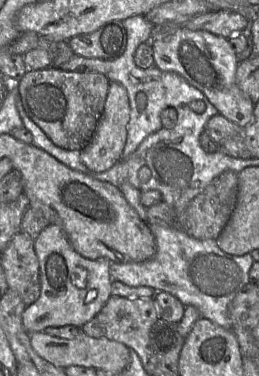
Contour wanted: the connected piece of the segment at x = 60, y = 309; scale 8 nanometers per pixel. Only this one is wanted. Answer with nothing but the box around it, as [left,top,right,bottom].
[22,223,111,333]

